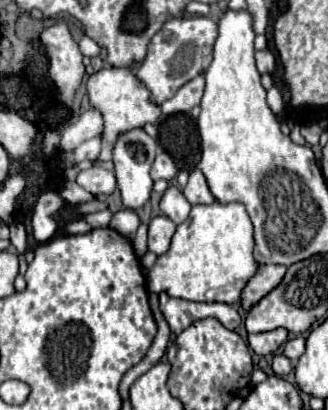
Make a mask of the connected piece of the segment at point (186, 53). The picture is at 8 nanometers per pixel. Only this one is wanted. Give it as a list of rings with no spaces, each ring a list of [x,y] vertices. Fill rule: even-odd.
[[[183,17],[171,19],[163,25],[163,29],[151,39],[145,61],[137,69],[137,79],[151,93],[149,101],[161,105],[171,99],[187,81],[207,71],[213,53],[213,41],[217,37],[217,23],[209,17]]]

